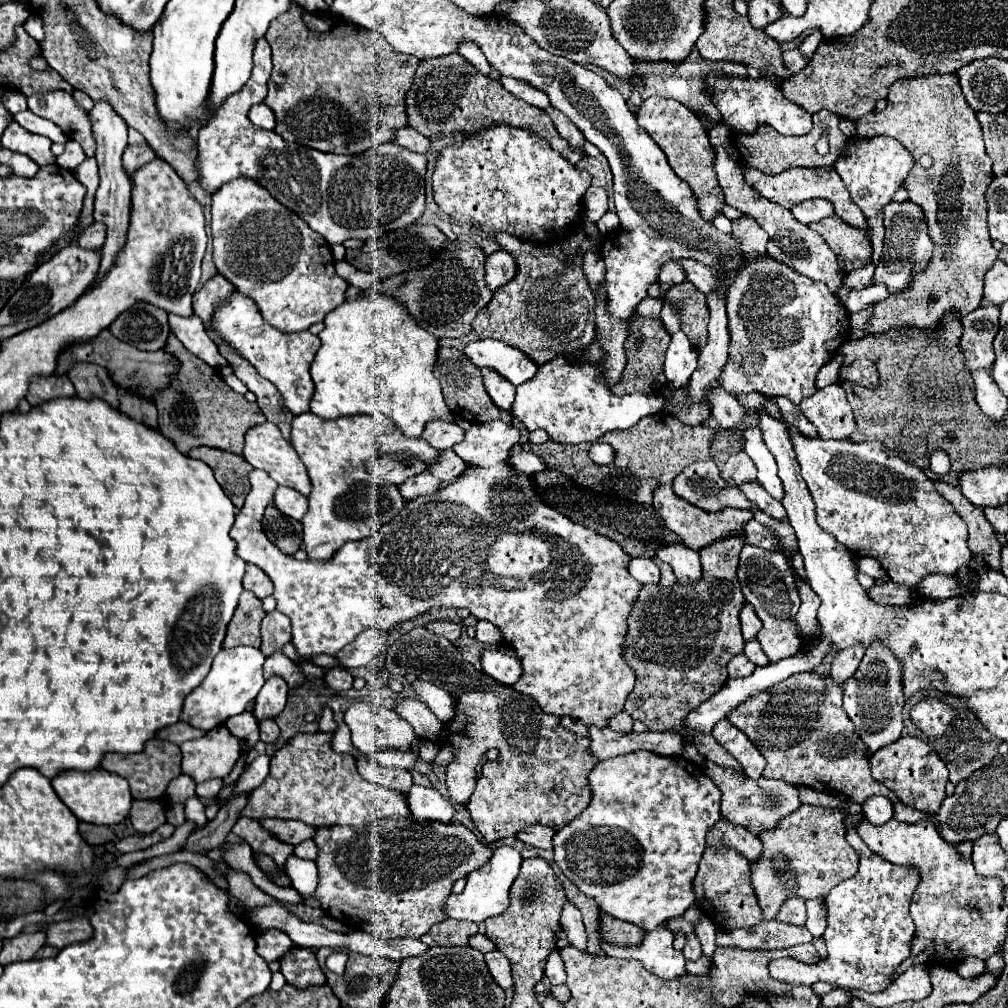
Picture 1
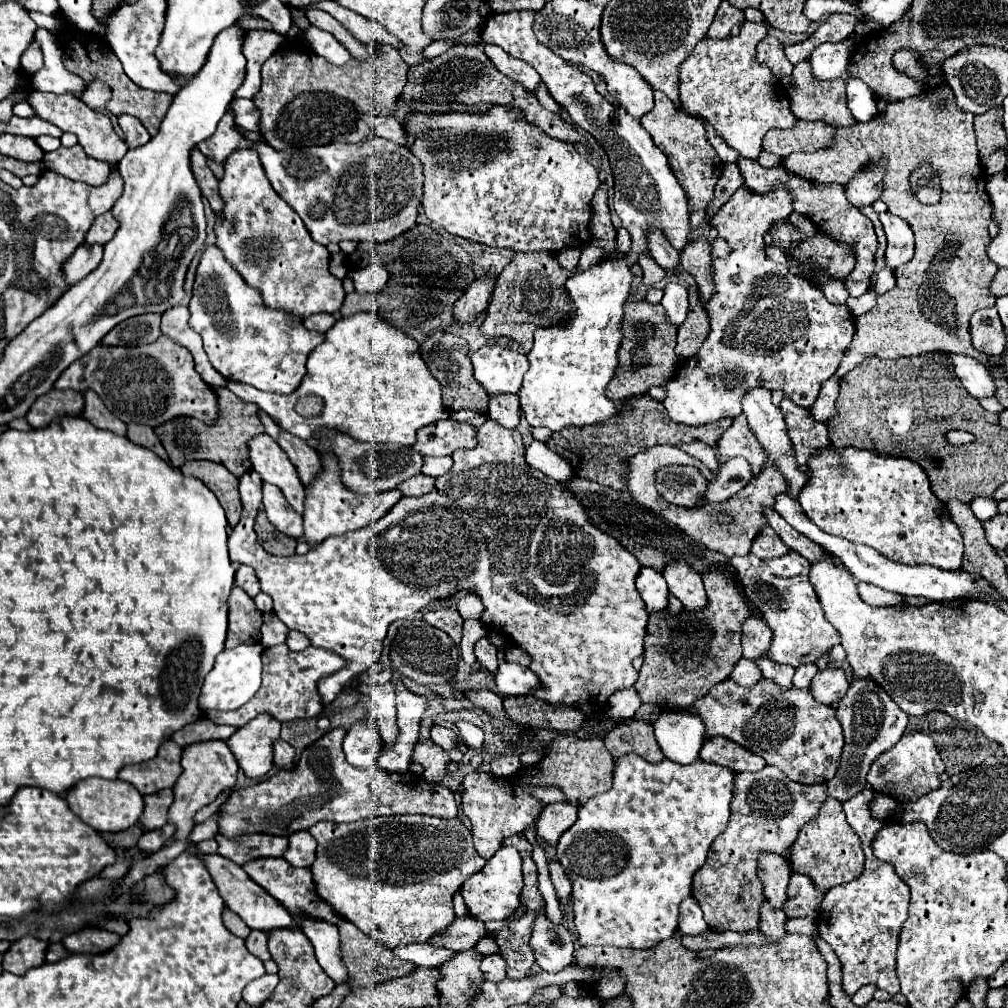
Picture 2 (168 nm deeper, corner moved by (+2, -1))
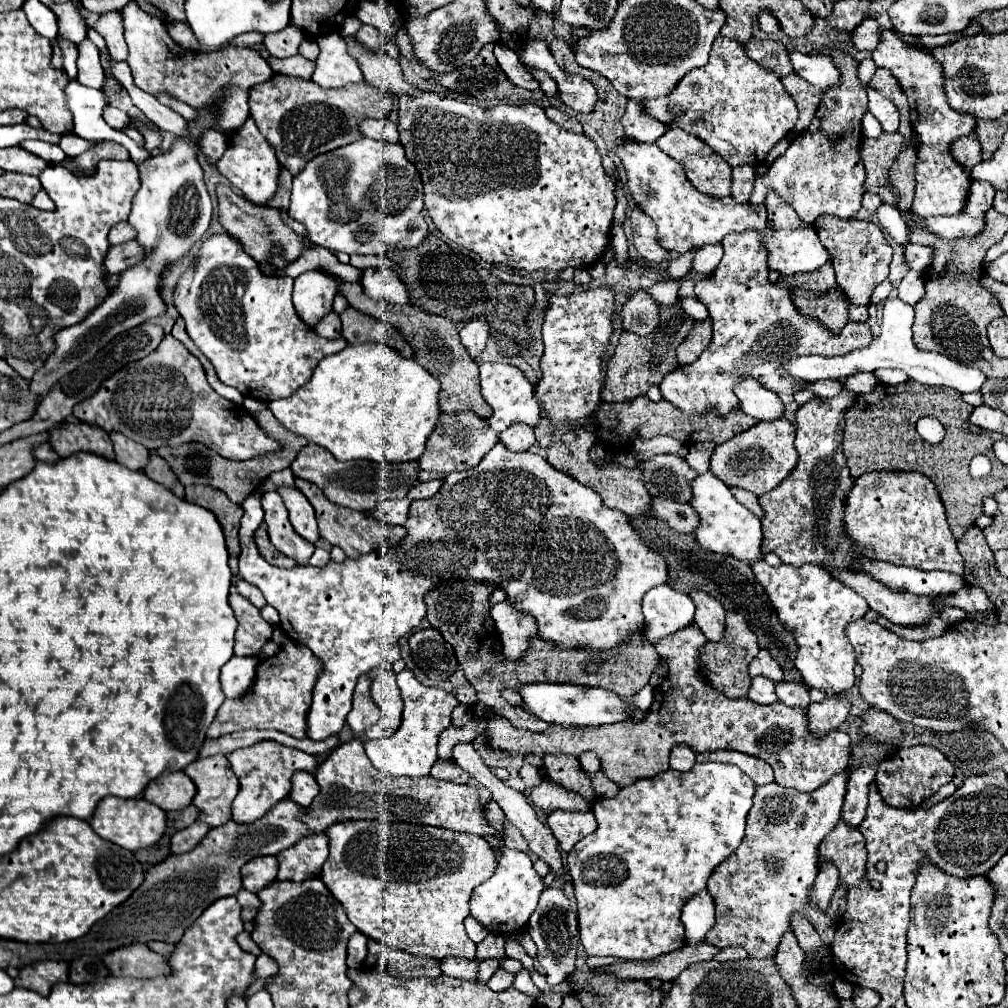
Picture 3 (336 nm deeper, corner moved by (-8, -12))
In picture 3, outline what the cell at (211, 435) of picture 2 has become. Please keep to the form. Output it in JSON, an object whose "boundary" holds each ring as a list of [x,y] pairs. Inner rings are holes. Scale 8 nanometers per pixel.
{"boundary":[[[262,410],[258,414],[254,414],[256,422],[264,428],[264,432],[268,432],[268,436],[272,436],[274,440],[280,440],[284,444],[284,448],[272,456],[260,456],[256,460],[248,460],[248,462],[232,462],[232,460],[224,460],[222,456],[218,456],[216,452],[212,452],[210,448],[204,448],[202,444],[196,444],[196,442],[188,442],[188,444],[182,444],[180,448],[158,448],[158,456],[162,456],[170,468],[174,470],[176,478],[180,480],[182,486],[192,486],[192,484],[206,484],[206,486],[212,486],[216,490],[222,490],[230,502],[234,504],[242,504],[242,500],[252,494],[256,488],[260,488],[262,480],[270,474],[270,472],[276,472],[276,470],[284,470],[290,466],[290,462],[294,460],[296,452],[300,448],[304,448],[308,444],[308,440],[304,436],[298,436],[294,432],[288,432],[288,428],[284,428],[270,410]]]}

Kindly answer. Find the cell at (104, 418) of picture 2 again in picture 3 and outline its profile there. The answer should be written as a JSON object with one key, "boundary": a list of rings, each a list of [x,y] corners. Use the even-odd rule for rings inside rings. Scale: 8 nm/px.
{"boundary":[[[112,434],[110,438],[114,444],[116,462],[120,462],[122,466],[126,466],[130,470],[144,470],[144,466],[150,460],[150,456],[148,456],[150,452],[142,444],[136,444],[122,434]]]}

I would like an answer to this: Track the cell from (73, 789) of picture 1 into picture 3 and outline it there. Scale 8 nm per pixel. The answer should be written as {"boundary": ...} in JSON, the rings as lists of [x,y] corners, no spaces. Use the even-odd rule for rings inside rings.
{"boundary":[[[106,796],[100,800],[94,816],[90,818],[90,826],[98,836],[102,836],[108,842],[114,842],[126,850],[140,850],[154,846],[166,832],[166,812],[160,810],[156,804],[146,802],[144,798],[116,798],[116,796]]]}

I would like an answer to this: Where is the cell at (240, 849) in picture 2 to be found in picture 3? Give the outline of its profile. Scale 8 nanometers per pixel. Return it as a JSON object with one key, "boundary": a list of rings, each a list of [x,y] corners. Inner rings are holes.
{"boundary":[[[260,856],[244,864],[242,868],[242,888],[248,892],[260,892],[264,886],[268,886],[272,880],[276,880],[276,858],[274,856]]]}

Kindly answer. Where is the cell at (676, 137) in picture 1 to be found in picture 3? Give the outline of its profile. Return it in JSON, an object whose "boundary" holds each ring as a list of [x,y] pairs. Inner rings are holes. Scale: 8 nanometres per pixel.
{"boundary":[[[668,128],[666,134],[660,140],[656,140],[656,144],[684,168],[688,180],[692,182],[692,186],[696,190],[710,194],[710,196],[728,196],[730,194],[732,166],[724,158],[716,156],[716,152],[712,152],[702,140],[696,140],[696,136],[688,136],[686,132],[680,132],[680,128]]]}

